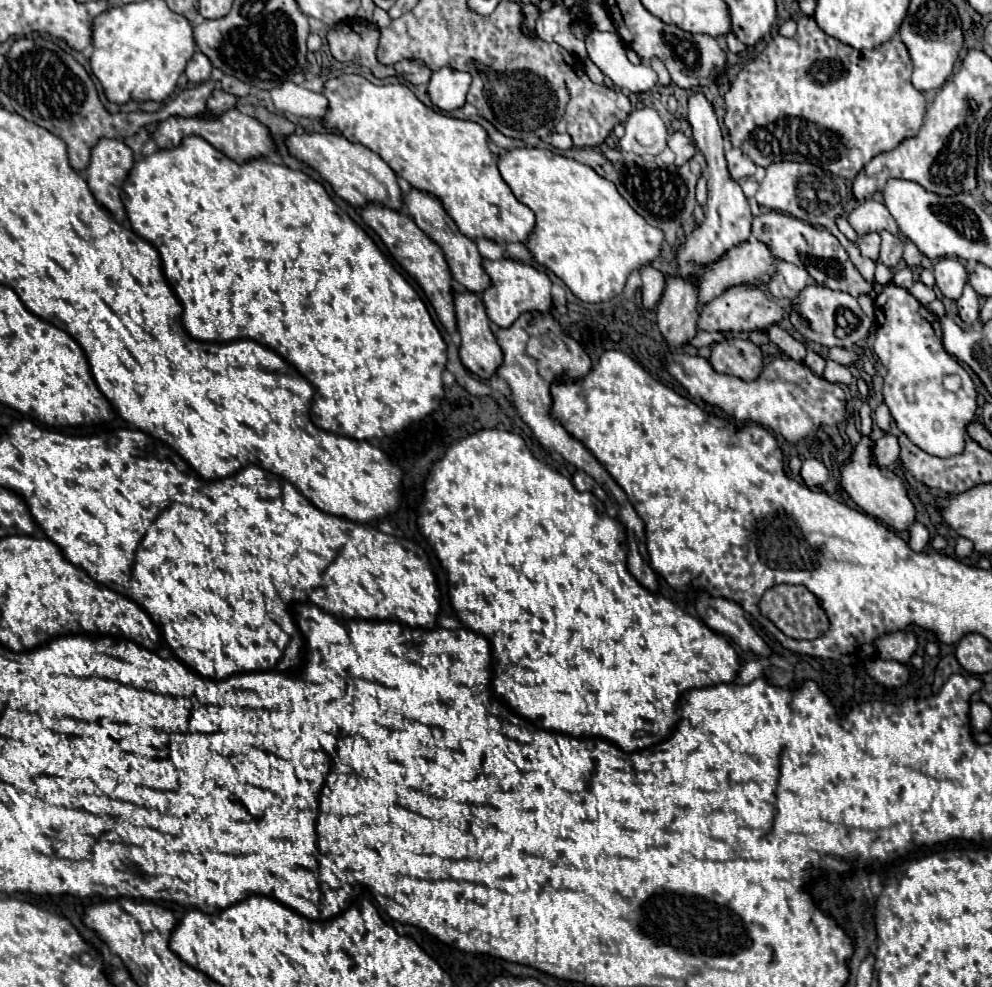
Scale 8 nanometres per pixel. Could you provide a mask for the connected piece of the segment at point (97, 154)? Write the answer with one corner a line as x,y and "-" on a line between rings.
100,139
92,149
88,173
88,187
96,201
106,207
112,217
122,223
126,219
126,209
120,199
122,183
134,167
132,149
118,139

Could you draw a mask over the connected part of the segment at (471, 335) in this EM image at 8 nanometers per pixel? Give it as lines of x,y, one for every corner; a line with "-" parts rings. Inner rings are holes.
454,291
454,305
456,305
456,319
458,319
458,333
462,337
460,345
460,359
464,367
478,375
480,379
496,379
496,371
502,365
502,349
498,347
496,335
492,331
490,319
486,315
484,301
478,293
468,293
468,291

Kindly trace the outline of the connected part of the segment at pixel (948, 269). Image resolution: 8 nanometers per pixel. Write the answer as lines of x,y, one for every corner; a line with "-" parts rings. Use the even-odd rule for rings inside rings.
944,257
934,265
936,287
948,299
958,299
962,295
962,287
966,283
966,269
954,257

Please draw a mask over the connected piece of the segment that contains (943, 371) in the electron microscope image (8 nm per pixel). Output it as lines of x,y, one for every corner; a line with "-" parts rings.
886,285
874,301
876,343
874,353
888,369
882,397
898,429
922,451
950,457
964,449
966,425
972,421
976,389
964,367
942,345
942,327
916,297
896,285

